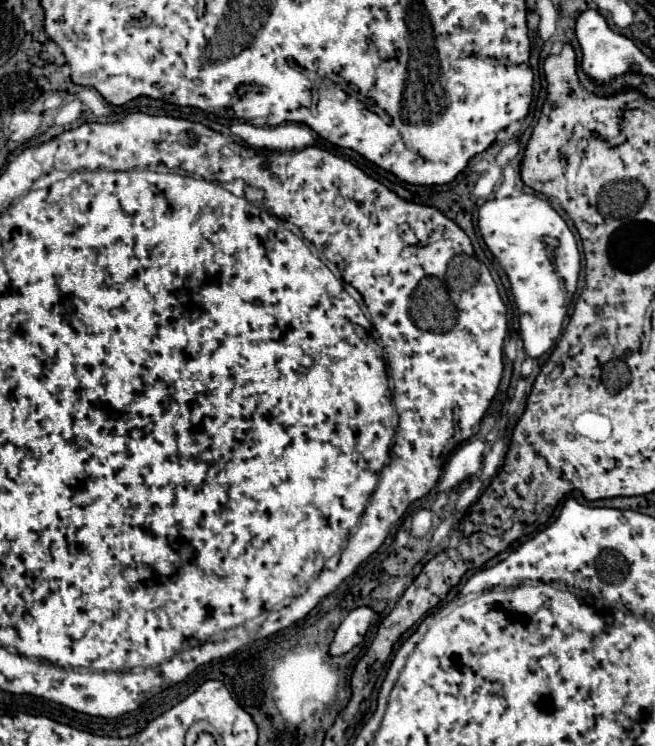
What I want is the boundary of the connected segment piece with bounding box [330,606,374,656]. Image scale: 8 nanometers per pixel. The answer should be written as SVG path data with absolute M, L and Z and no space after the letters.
M360 606L356 610L352 610L344 618L344 622L338 626L334 642L330 646L330 654L334 654L334 656L346 654L356 644L360 644L364 640L364 634L368 632L372 618L374 618L374 610L370 606Z

